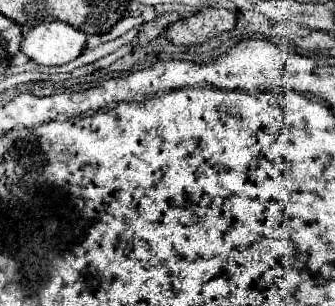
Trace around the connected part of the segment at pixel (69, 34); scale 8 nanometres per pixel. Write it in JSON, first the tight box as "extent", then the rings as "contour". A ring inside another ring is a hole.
{"extent":[22,23,86,65],"contour":[[[40,23],[24,33],[22,53],[38,65],[64,65],[86,47],[86,35],[68,23]]]}

